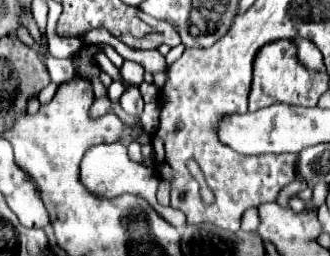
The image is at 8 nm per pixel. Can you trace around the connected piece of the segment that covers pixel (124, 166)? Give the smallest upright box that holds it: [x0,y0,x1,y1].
[81,143,186,227]

